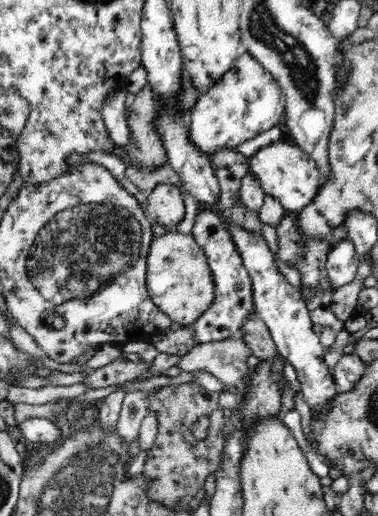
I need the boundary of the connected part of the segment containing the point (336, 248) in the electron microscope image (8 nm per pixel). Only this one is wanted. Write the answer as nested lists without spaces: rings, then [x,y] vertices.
[[[342,238],[330,244],[325,268],[328,279],[335,288],[342,284],[349,284],[357,276],[360,260],[360,254],[349,239]]]

